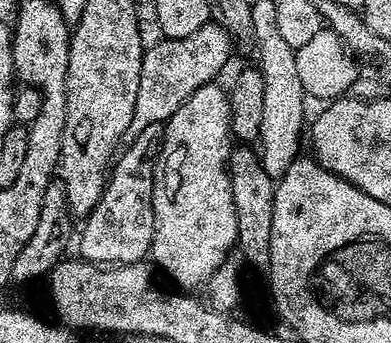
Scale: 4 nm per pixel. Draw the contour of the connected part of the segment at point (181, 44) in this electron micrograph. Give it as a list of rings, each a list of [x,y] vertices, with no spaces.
[[[218,22],[205,23],[194,33],[181,38],[162,38],[161,43],[152,46],[150,44],[145,51],[144,59],[140,67],[139,90],[136,93],[135,113],[132,114],[131,125],[128,126],[128,138],[138,136],[149,125],[164,124],[174,115],[175,109],[181,106],[197,88],[207,83],[214,82],[217,75],[224,69],[231,55],[233,39],[229,32],[222,29]]]

